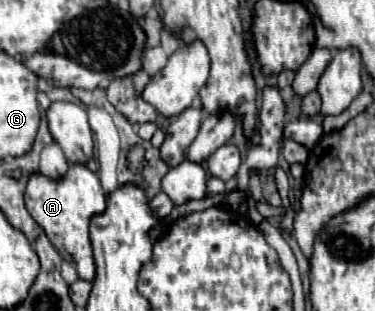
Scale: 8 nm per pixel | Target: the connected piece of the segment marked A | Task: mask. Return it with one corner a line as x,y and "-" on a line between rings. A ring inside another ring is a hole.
68,163
68,171
60,179
50,179
42,173
32,173
26,185
24,201
32,219
46,231
50,243
58,249
58,253
72,263
78,277
92,281
94,259
88,239
88,223
92,215
102,213
106,209
106,195
98,175
80,163

